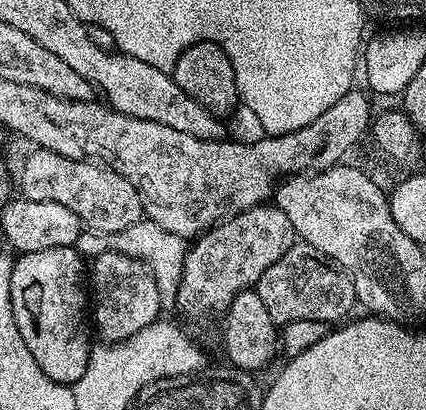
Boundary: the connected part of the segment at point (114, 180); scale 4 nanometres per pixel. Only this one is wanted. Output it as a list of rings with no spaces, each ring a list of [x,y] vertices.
[[[32,149],[20,171],[18,191],[30,201],[58,201],[58,205],[66,205],[66,209],[78,213],[85,228],[102,235],[113,235],[145,218],[138,189],[126,177],[95,161],[67,159],[53,151]]]

